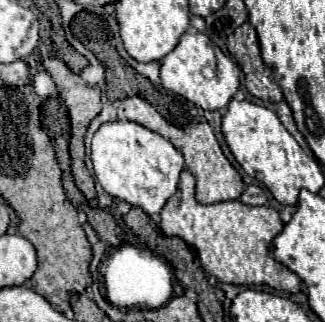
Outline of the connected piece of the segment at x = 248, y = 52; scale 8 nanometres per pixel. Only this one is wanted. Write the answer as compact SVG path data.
M244 22L227 37L226 48L234 56L234 60L240 64L242 72L246 74L244 82L252 96L264 102L282 100L282 90L272 82L270 68L262 62L256 30L248 22Z

